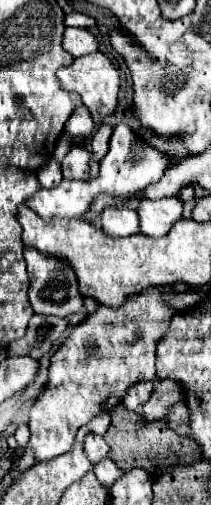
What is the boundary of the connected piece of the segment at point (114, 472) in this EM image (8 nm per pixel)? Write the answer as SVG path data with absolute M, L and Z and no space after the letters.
M106 459L106 461L100 461L98 465L94 465L94 475L98 477L98 481L102 481L110 489L112 483L122 475L122 471L114 465L114 461Z

